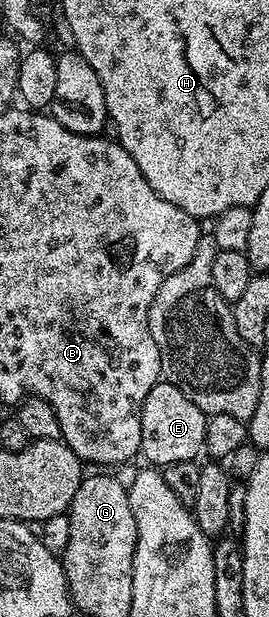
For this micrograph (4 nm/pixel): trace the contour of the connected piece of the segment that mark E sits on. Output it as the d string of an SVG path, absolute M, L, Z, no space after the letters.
M160 381L149 389L145 405L141 405L141 445L142 458L147 458L152 468L162 469L177 465L177 461L195 461L200 457L199 450L207 442L207 424L209 417L177 385Z

